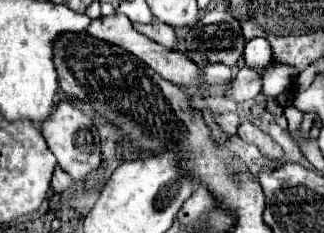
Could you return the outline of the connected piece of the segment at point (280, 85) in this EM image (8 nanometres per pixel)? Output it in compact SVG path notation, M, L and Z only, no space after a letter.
M274 61L270 67L264 69L264 85L262 85L262 91L268 97L276 97L282 91L288 91L288 81L294 81L296 77L298 77L296 67L284 65L284 73L282 73L282 65Z

